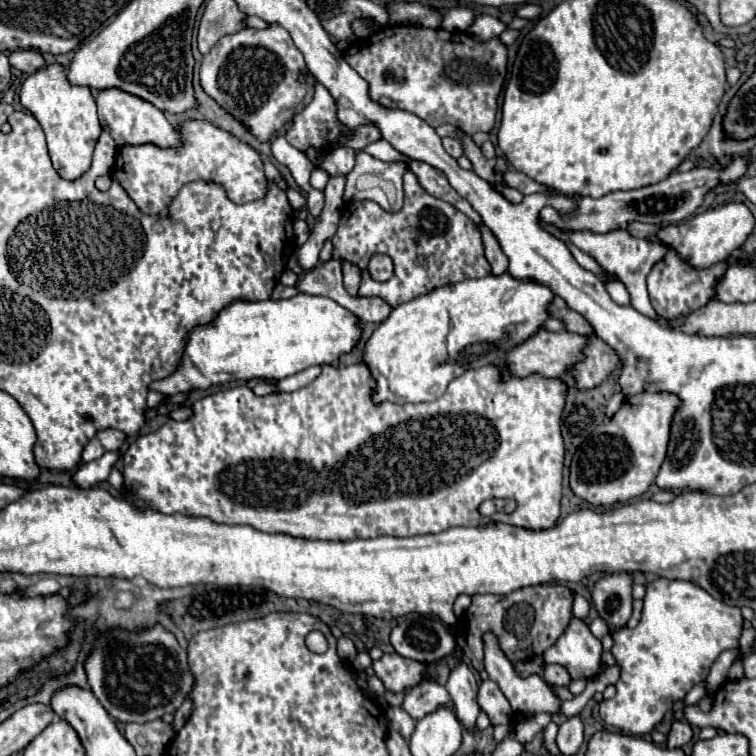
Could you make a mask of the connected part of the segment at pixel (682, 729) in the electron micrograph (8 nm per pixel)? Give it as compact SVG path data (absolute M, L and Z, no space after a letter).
M675 721L671 725L671 731L667 735L667 747L669 749L675 749L675 747L683 747L685 743L689 743L693 737L693 731L691 731L691 725L689 723L681 723L681 721Z

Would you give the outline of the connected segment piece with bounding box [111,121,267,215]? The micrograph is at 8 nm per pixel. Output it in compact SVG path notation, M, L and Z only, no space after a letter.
M187 121L181 127L185 137L185 145L177 151L159 149L153 145L141 147L119 147L117 149L117 163L111 171L111 177L121 183L127 195L135 201L141 213L145 215L159 215L165 211L177 195L177 191L197 179L207 179L221 183L235 203L249 203L263 199L265 191L251 191L251 147L241 143L235 135L205 123L205 121Z

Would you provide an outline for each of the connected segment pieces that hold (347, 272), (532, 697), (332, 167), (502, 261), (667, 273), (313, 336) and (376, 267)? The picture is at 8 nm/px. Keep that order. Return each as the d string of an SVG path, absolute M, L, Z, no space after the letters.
M345 261L343 263L343 283L345 283L345 291L351 295L351 297L357 297L357 291L359 291L359 283L361 283L361 271L357 265Z
M485 635L485 671L489 673L489 677L501 687L501 691L505 693L505 697L509 699L511 707L515 713L551 713L551 715L559 715L561 713L561 699L553 693L553 689L543 681L541 675L531 675L529 679L521 679L515 671L511 661L503 655L503 651L497 647L497 641L493 639L493 635Z
M337 147L323 157L323 165L319 167L331 177L339 177L339 175L349 175L353 163L355 163L355 153L349 151L349 147Z
M479 225L479 231L483 235L483 243L485 243L485 257L487 261L491 263L491 275L503 275L507 273L507 265L509 265L509 259L505 259L495 235L485 227L485 225Z
M667 247L667 253L661 261L657 261L653 265L653 269L649 271L647 275L647 289L649 289L649 297L651 297L651 303L657 311L657 315L665 321L673 321L677 317L685 317L701 307L705 307L707 303L711 301L717 301L715 297L715 285L717 281L721 281L721 277L725 275L725 271L729 269L729 265L737 261L741 265L747 265L747 257L739 257L737 253L731 255L731 259L725 259L725 261L719 261L707 269L695 269L691 267L687 261L683 261L679 257L679 253L673 249L673 247Z
M297 293L291 299L237 299L223 307L207 325L195 325L187 337L177 369L155 383L163 395L229 387L249 379L285 379L311 365L333 363L359 339L357 317L329 297Z
M373 255L367 271L375 281L383 283L383 281L393 277L393 261L389 259L389 255Z

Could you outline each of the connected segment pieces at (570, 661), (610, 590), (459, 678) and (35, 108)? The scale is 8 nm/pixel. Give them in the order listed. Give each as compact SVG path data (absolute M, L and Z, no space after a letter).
M573 617L557 643L543 653L543 659L563 665L573 679L581 679L595 677L601 671L601 651L601 641L591 635L581 619Z
M609 573L595 583L591 599L603 621L611 627L625 627L631 615L631 577L627 573Z
M459 661L459 665L451 671L449 675L449 681L447 681L447 691L455 703L455 715L457 719L461 721L461 725L475 733L475 721L481 713L479 709L479 703L477 703L477 681L475 681L475 675L469 671L469 667Z
M49 65L35 71L23 81L19 99L21 105L29 109L41 123L55 171L67 181L75 181L83 173L87 173L93 161L95 145L103 131L97 119L97 107L89 87L73 87L65 79L65 69L61 65Z

